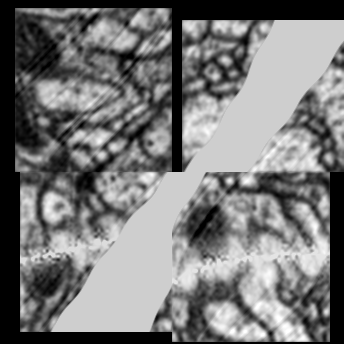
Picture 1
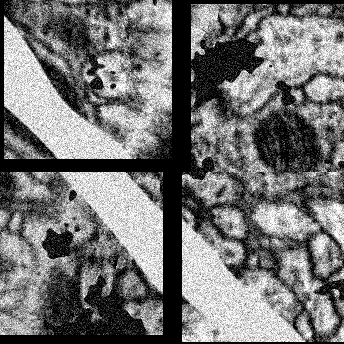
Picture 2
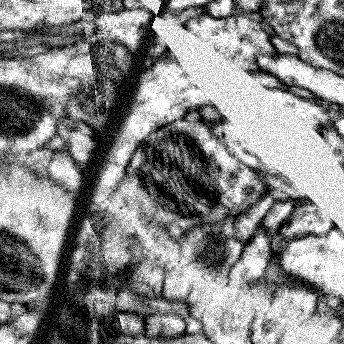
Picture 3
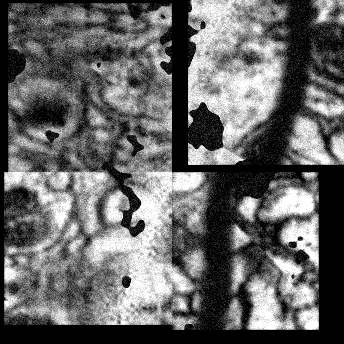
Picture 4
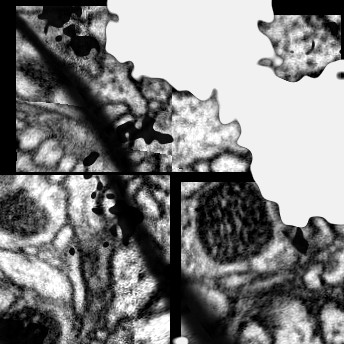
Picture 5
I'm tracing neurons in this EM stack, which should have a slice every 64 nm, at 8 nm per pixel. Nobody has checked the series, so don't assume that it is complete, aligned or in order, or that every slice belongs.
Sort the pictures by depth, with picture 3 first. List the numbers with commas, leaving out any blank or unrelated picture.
3, 4, 5, 2, 1

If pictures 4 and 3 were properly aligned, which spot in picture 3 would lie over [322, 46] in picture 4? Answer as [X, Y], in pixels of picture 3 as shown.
[328, 37]

